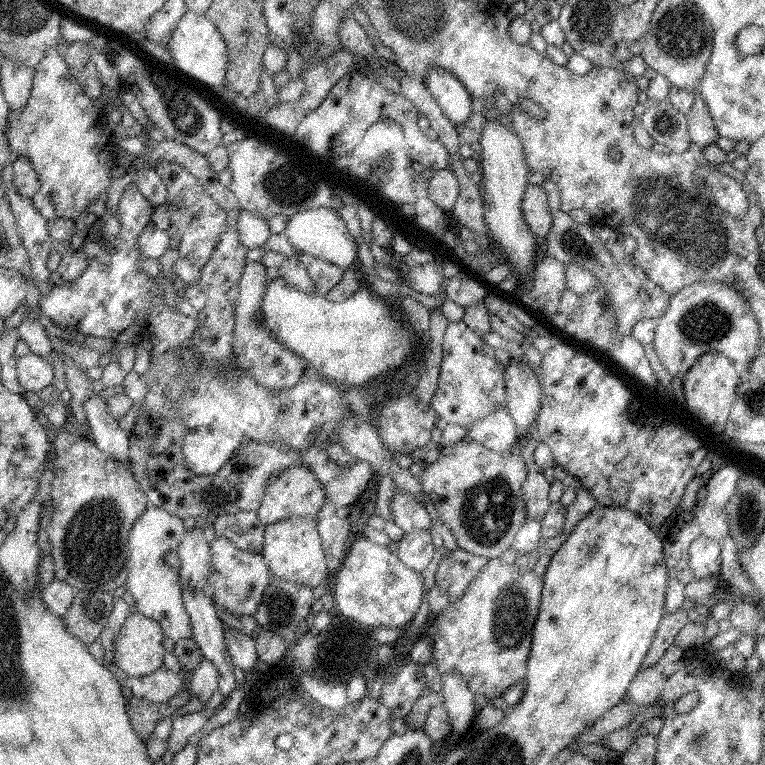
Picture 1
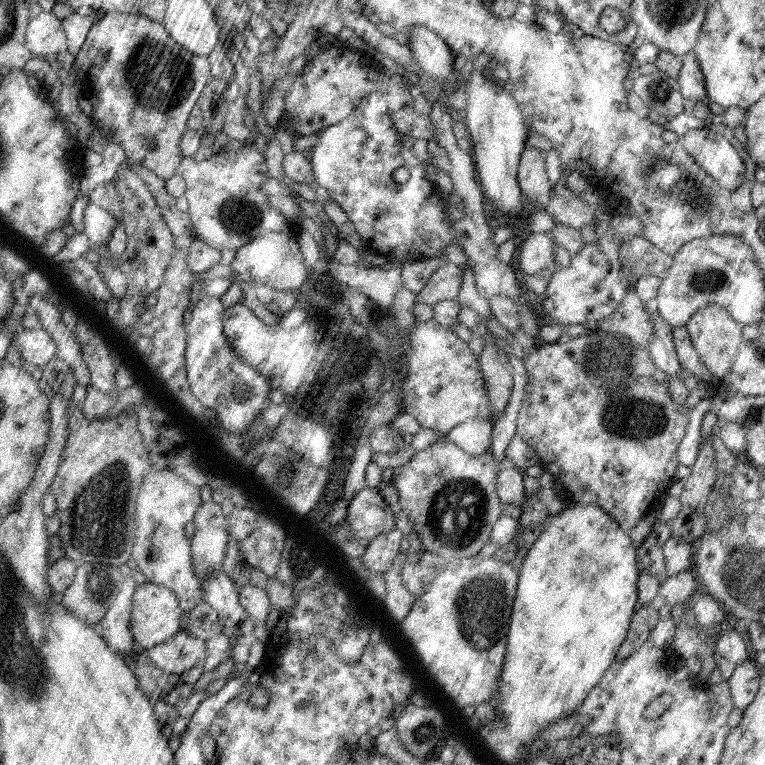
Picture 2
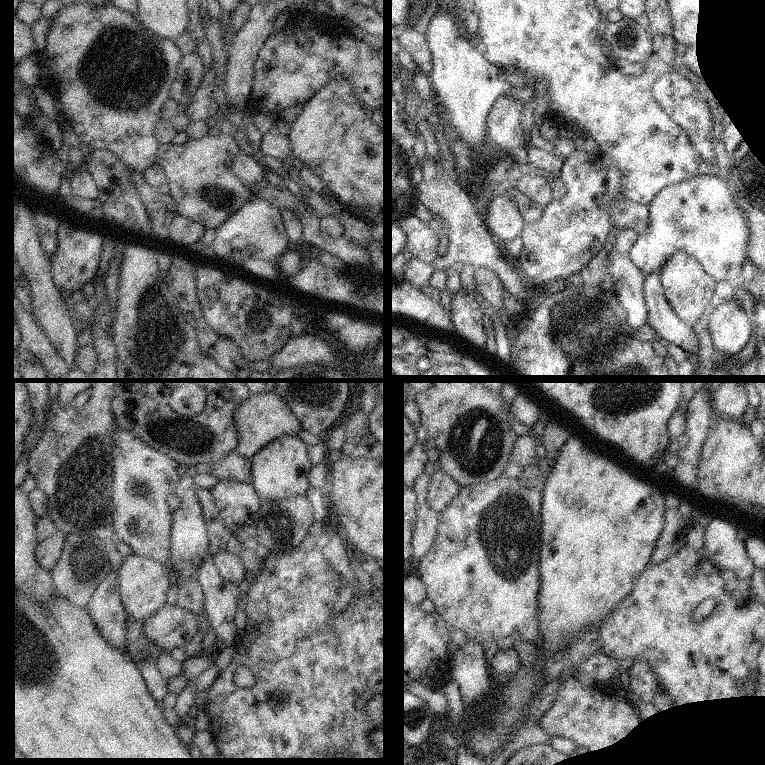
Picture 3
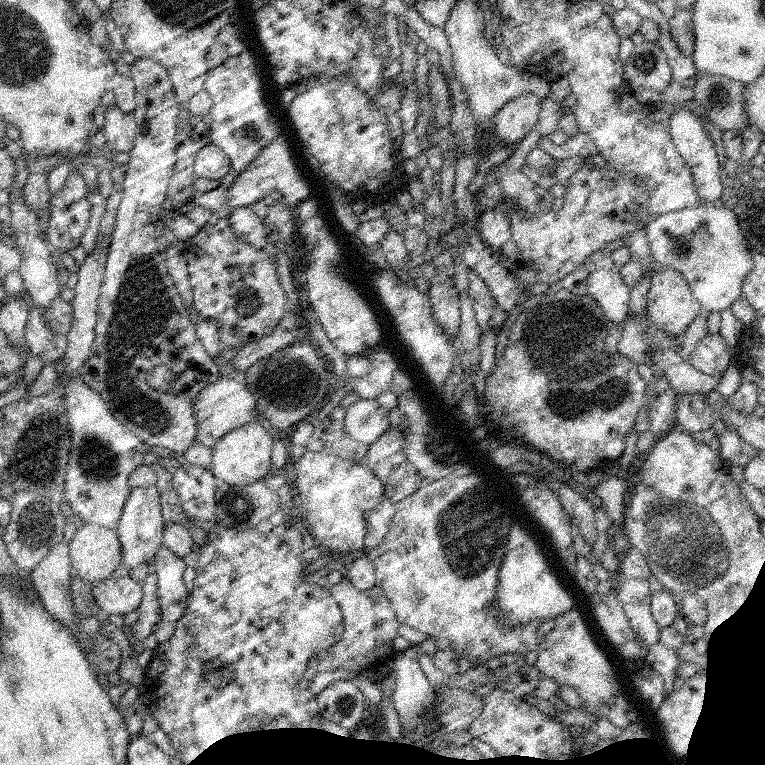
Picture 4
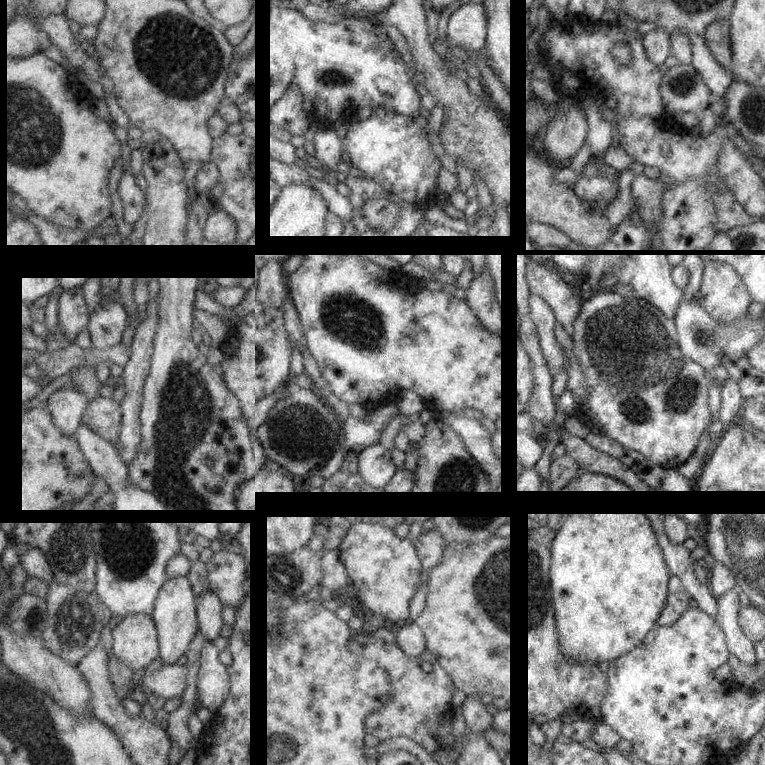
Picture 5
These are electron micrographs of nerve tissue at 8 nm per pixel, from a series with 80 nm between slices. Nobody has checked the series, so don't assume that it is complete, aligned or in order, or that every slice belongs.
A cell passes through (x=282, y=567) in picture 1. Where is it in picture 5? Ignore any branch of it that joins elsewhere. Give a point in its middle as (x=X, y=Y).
(x=287, y=526)

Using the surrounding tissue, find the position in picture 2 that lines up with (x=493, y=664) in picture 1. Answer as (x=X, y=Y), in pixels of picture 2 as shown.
(x=462, y=670)

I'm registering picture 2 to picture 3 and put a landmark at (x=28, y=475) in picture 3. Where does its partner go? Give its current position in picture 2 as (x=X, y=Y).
(x=43, y=501)

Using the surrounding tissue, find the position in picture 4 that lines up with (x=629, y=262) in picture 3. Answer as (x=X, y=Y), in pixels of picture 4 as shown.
(x=618, y=278)

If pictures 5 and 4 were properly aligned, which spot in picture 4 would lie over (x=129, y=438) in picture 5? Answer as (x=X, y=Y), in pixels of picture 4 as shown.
(x=79, y=337)

